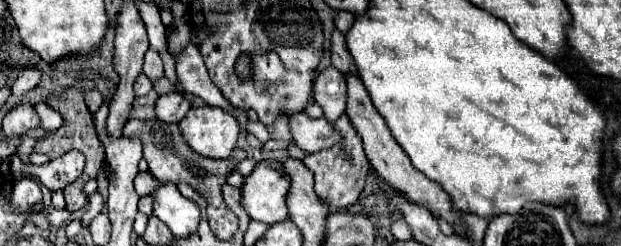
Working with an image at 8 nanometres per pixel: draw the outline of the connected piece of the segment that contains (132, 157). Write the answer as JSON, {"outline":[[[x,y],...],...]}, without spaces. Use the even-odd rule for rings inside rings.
{"outline":[[[107,104],[93,115],[94,125],[99,140],[105,146],[105,155],[112,172],[118,178],[134,178],[138,174],[138,162],[142,160],[140,139],[128,138],[124,135],[118,140],[112,140],[106,132],[106,119],[109,114]]]}

